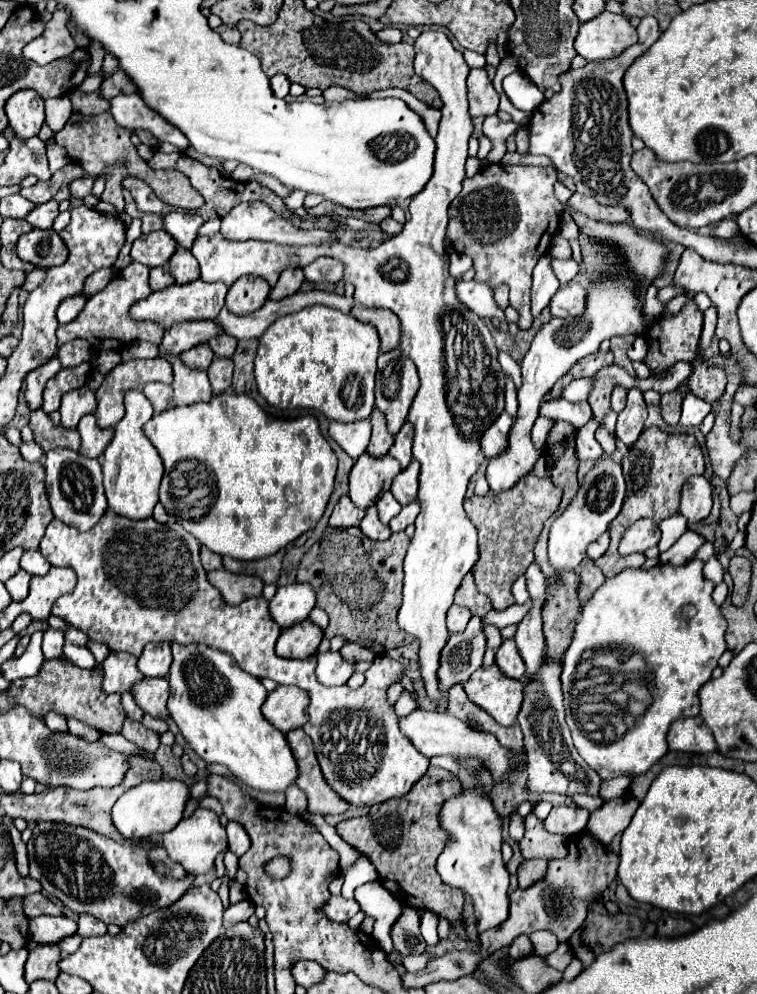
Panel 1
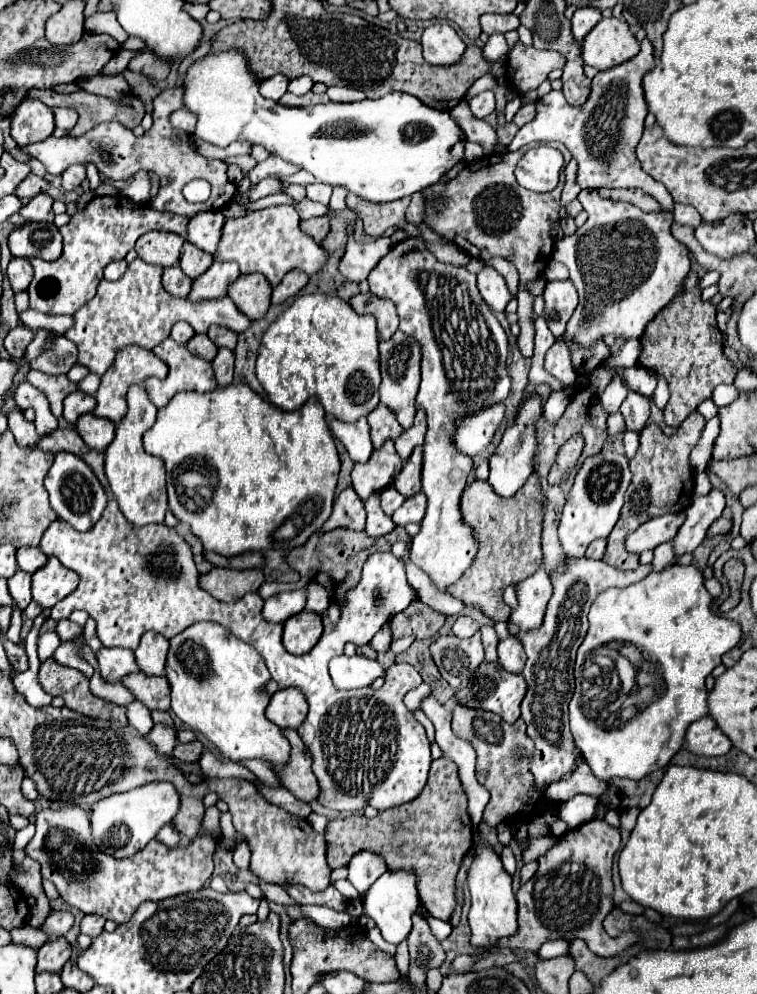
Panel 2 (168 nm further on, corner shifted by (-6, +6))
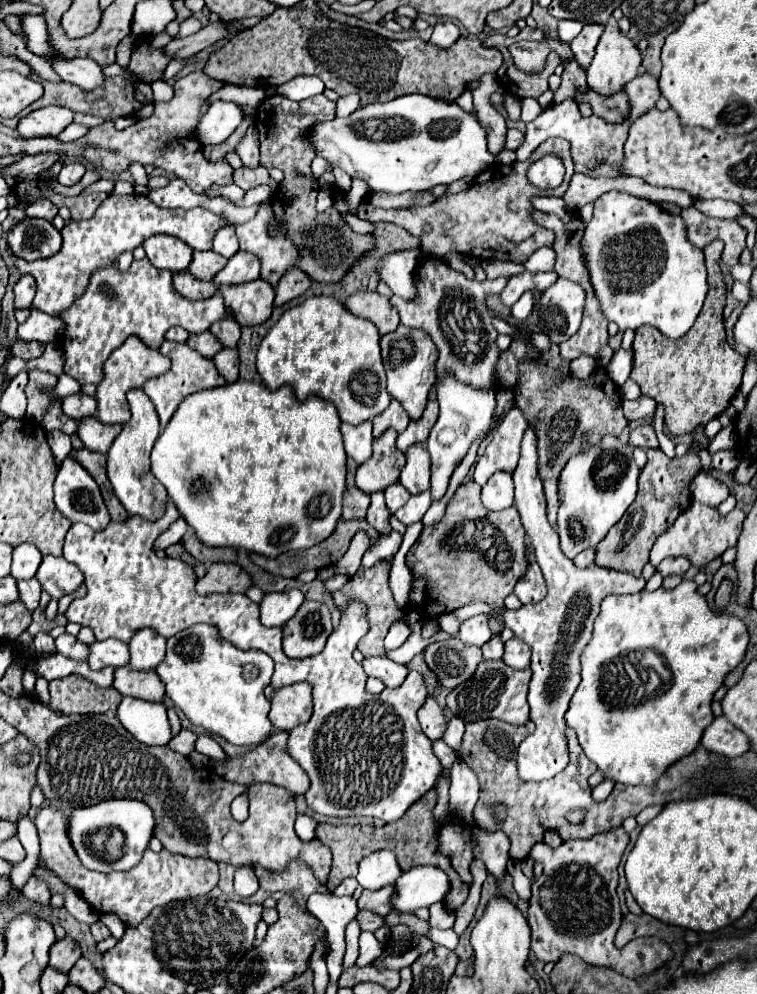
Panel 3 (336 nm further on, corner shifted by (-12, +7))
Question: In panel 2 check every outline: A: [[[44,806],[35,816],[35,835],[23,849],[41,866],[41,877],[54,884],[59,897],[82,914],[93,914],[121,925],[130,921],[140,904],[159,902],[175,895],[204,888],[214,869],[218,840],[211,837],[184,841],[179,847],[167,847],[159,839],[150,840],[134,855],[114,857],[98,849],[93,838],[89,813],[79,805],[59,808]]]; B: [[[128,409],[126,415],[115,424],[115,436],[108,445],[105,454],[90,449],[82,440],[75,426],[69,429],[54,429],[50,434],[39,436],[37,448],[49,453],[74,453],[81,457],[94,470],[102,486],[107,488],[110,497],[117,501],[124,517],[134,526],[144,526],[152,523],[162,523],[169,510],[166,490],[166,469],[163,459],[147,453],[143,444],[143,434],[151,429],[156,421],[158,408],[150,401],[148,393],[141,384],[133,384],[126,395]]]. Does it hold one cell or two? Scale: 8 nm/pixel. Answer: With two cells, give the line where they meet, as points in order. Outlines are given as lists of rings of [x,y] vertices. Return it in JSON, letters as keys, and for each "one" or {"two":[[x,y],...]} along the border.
{"A":"one","B":{"two":[[105,454],[104,474],[110,492]]}}

